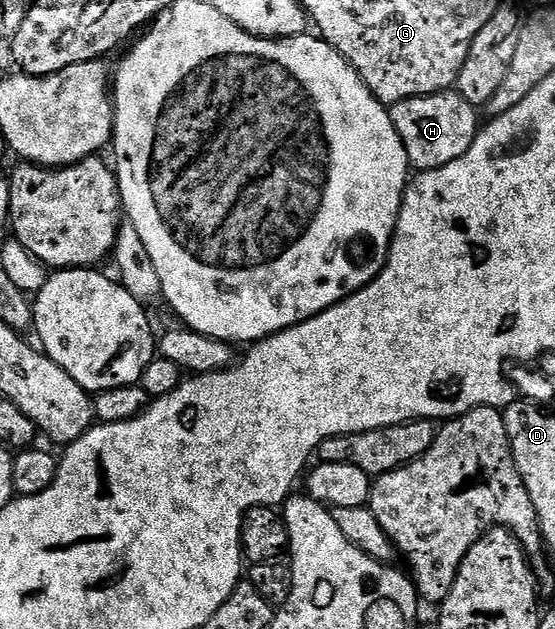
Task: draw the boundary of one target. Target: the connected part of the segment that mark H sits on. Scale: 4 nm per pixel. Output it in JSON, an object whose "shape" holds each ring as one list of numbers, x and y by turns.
{"shape":[[456,92,426,94,422,98,409,98,389,107,390,119,406,149,406,155,415,171,439,170,452,160,460,160,472,148,479,132,479,111]]}

